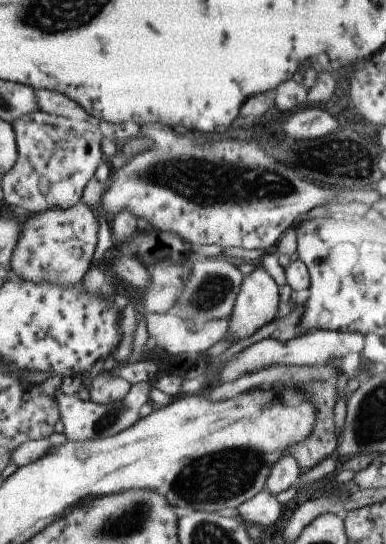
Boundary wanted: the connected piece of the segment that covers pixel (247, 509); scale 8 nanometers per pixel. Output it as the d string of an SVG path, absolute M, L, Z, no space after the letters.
M269 490L257 494L251 501L243 504L236 513L244 522L256 526L271 526L277 522L278 516L283 512L279 500Z

